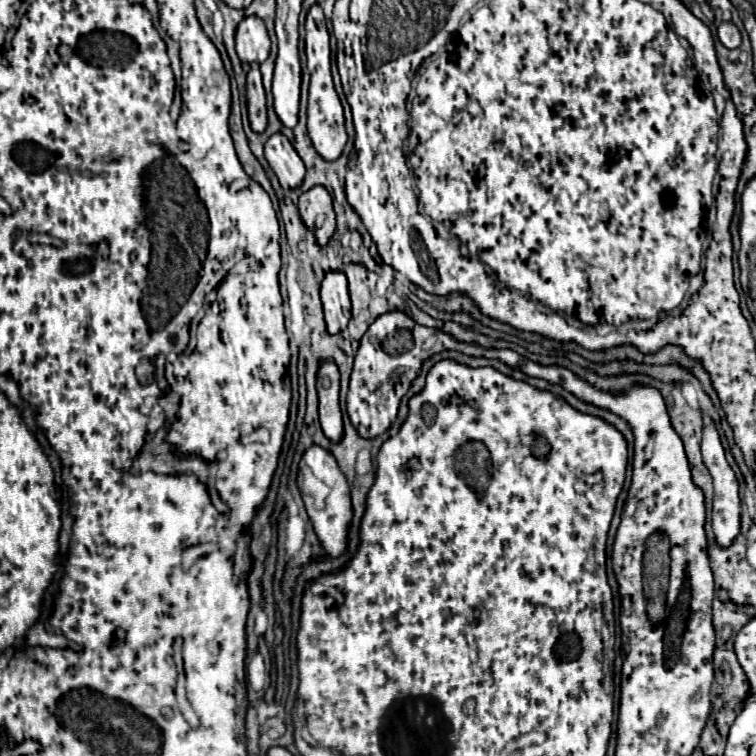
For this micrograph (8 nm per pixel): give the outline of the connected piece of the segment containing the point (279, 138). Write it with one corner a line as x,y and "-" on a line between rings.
281,132
269,136
265,142
265,160
269,162
283,188
297,188
303,182
303,160

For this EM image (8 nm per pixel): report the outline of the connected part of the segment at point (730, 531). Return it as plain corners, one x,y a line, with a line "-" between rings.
713,420
703,422
703,440
701,440
701,454
703,462
709,468
713,476
713,486
715,486
715,498
713,498
713,532
717,538
717,544
721,548
729,548
735,538
741,534
741,500
739,500
739,484
737,478
725,458
725,450
721,446
721,436
713,424

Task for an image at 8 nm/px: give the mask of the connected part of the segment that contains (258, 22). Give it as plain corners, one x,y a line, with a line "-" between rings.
245,16
241,24
237,26
235,34
235,44
237,44
237,56
241,62
265,62
269,56
269,34
261,18
255,16

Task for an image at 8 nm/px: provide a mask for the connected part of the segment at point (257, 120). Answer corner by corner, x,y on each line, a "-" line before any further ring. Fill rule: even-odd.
253,64
247,74
247,110
249,122
255,132
263,132
267,126
267,104
265,104
265,90
261,84
259,66

